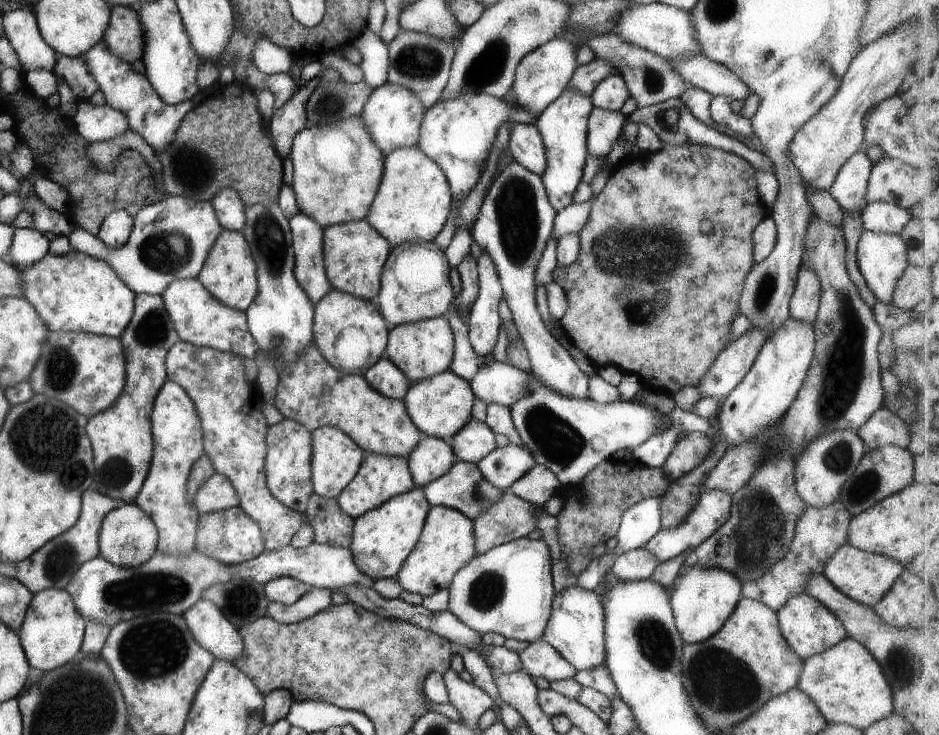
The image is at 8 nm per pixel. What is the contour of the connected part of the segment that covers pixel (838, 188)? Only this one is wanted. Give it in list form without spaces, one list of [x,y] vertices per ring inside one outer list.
[[[864,150],[856,151],[842,165],[830,192],[844,212],[850,210],[862,214],[868,206],[866,193],[872,168],[873,164]]]

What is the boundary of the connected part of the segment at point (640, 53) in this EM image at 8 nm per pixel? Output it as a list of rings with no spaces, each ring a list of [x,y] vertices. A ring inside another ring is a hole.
[[[613,29],[600,34],[600,36],[588,36],[584,46],[590,48],[596,54],[596,58],[602,58],[602,60],[616,66],[616,72],[627,82],[631,98],[638,102],[638,109],[671,98],[680,98],[690,88],[690,84],[686,84],[682,80],[682,76],[678,72],[674,72],[674,68],[670,66],[669,58],[658,56],[658,54],[654,54],[650,50],[620,40]]]

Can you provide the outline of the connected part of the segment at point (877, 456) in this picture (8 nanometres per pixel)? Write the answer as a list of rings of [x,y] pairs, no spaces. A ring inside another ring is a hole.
[[[888,445],[866,450],[864,456],[851,477],[843,484],[840,490],[840,500],[852,516],[856,516],[872,508],[874,504],[884,500],[887,496],[906,488],[914,480],[914,458],[908,449]]]

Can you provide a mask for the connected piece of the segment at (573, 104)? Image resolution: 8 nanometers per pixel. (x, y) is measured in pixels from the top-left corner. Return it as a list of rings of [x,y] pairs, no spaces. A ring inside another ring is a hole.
[[[564,90],[551,102],[537,118],[535,125],[542,135],[546,147],[546,170],[542,180],[546,189],[548,202],[556,212],[565,209],[574,202],[573,194],[582,180],[587,150],[587,122],[593,105],[591,95],[582,94],[578,90]]]

